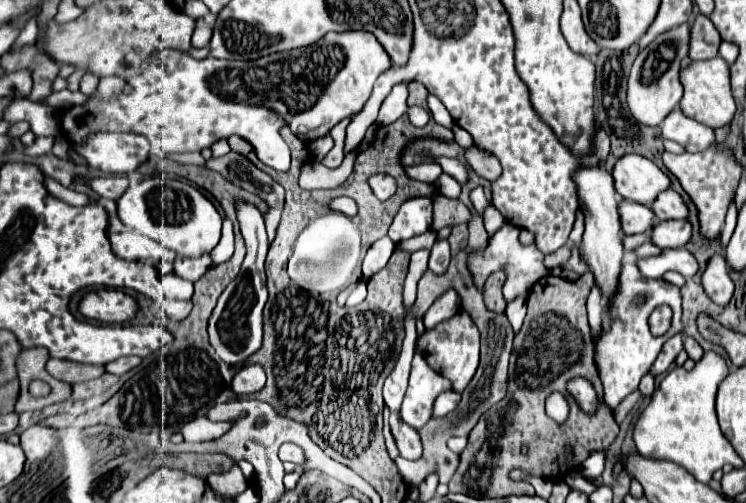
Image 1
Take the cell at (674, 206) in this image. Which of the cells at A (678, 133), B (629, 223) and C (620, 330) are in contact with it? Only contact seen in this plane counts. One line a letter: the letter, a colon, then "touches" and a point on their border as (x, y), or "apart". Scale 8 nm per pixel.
A: apart
B: touches (652, 211)
C: apart

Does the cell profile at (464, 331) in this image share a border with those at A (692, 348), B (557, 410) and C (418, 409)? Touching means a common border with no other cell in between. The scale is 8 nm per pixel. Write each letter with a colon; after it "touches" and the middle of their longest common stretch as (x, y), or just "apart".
A: apart
B: apart
C: touches (433, 369)

